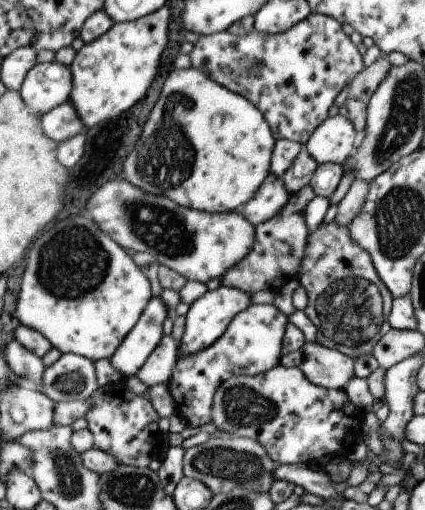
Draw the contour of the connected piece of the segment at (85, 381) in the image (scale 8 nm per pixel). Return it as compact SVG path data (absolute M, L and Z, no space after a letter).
M63 353L58 362L47 367L43 381L44 393L54 402L88 401L99 389L94 361L76 353Z

